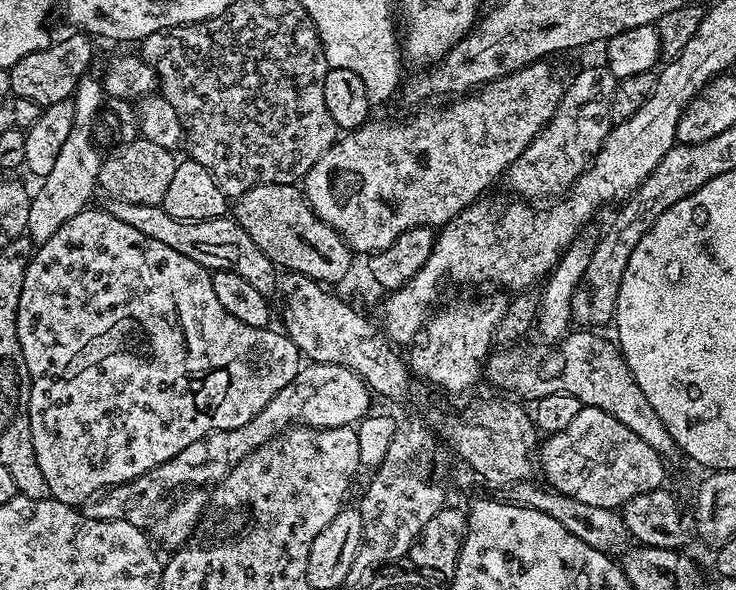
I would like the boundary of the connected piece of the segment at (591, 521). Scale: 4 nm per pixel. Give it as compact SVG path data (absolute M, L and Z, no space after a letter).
M532 480L511 485L507 489L506 496L511 503L522 506L526 510L539 510L542 514L550 514L550 518L566 526L566 530L570 530L574 538L582 538L586 546L594 546L594 550L604 552L608 556L619 557L629 547L630 537L626 530L626 522L623 515L615 508L586 506L586 502L578 502L578 498L570 498L566 494L555 492L553 488L547 486L539 488Z

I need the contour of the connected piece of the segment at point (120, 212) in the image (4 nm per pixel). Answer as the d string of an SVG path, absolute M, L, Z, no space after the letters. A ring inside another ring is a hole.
M112 200L110 211L114 218L118 218L118 222L126 222L126 226L134 226L134 230L142 230L142 234L146 234L146 238L158 238L158 242L166 242L166 246L170 246L170 250L178 250L178 254L186 254L186 258L198 262L212 272L238 274L242 278L246 278L246 282L250 282L250 286L254 286L254 290L258 290L267 297L271 297L277 291L277 265L273 264L270 258L266 258L266 254L262 254L262 250L258 250L254 238L250 238L250 234L246 234L246 230L242 230L242 226L238 226L235 219L175 220L170 218L170 214L166 214L166 210L159 204L131 204L125 200Z

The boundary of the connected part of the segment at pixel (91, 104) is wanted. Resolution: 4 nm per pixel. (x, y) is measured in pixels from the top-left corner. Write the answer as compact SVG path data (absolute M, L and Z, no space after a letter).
M89 74L78 82L76 95L72 97L74 126L70 126L70 135L66 137L66 142L62 145L62 151L58 153L58 159L50 169L50 174L42 177L39 181L40 189L37 192L35 189L31 193L30 218L26 235L33 245L39 246L54 238L54 234L58 234L58 230L67 220L89 207L88 199L98 192L102 152L96 149L94 129L97 127L100 109L104 107L106 97L103 83L97 77L95 80L94 76Z

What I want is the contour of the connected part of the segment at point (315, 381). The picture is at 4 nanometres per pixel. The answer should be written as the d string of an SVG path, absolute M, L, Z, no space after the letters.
M305 363L297 376L287 386L282 386L282 390L278 390L278 394L274 394L274 398L270 398L270 402L266 402L266 406L262 406L262 410L258 410L246 426L211 432L198 438L198 442L190 442L190 446L186 446L186 450L178 450L170 462L162 462L162 466L154 466L154 470L146 470L146 474L130 482L115 484L112 488L105 488L100 495L93 496L83 505L83 514L95 520L125 520L130 522L130 526L147 529L168 511L170 500L167 496L175 497L181 490L204 486L200 484L215 485L234 466L238 466L246 454L258 450L258 446L270 442L290 426L337 428L355 425L369 415L371 408L368 407L372 400L374 396L368 383L358 374L346 370L346 366Z

